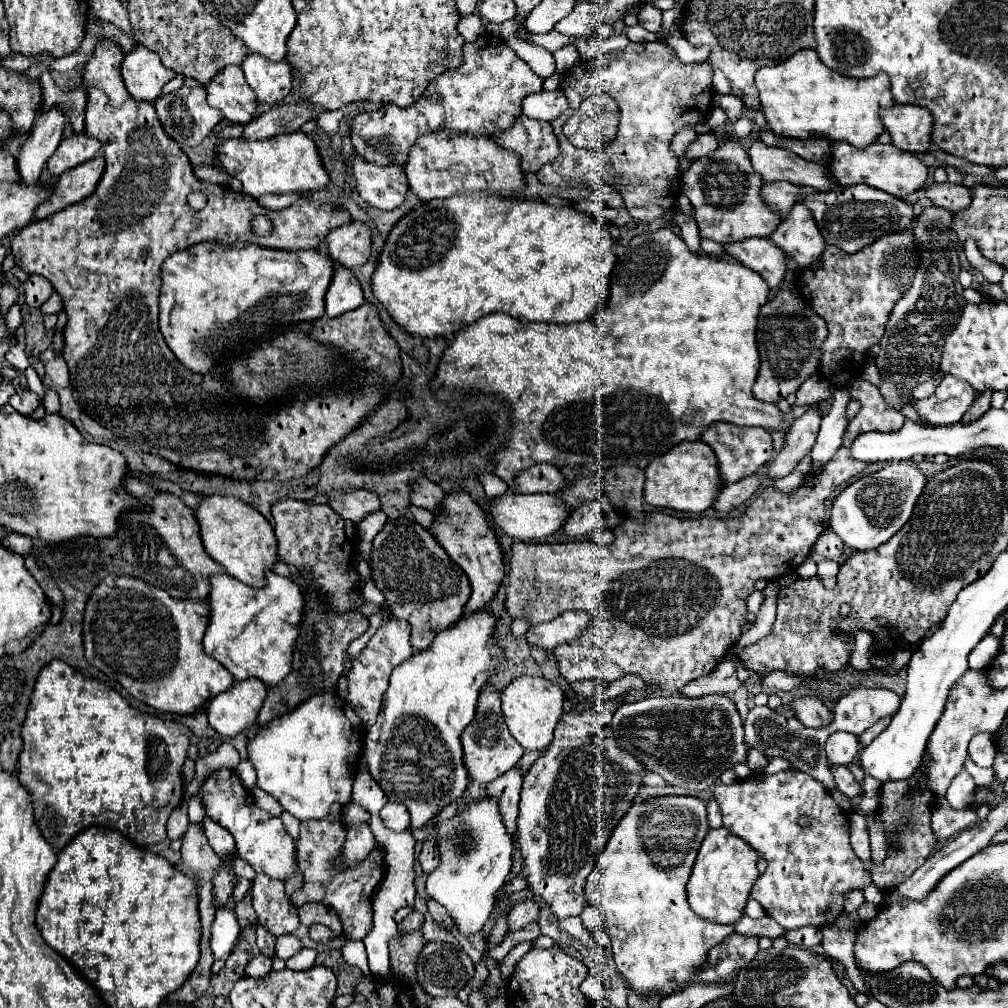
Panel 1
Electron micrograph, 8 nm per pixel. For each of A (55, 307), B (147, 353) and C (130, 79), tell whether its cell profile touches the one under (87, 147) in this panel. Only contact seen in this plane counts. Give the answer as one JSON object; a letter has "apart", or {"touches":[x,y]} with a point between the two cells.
{"A":"apart","B":{"touches":[94,137]},"C":"apart"}

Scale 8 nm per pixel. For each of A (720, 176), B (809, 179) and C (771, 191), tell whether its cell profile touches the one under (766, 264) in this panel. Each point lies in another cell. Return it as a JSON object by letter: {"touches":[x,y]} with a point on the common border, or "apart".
{"A":{"touches":[746,238]},"B":"apart","C":"apart"}

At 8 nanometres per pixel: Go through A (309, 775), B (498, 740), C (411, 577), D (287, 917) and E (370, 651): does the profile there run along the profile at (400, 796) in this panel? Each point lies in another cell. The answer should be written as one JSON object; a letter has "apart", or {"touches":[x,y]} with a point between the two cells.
{"A":{"touches":[362,742]},"B":{"touches":[462,732]},"C":{"touches":[439,631]},"D":"apart","E":{"touches":[386,689]}}

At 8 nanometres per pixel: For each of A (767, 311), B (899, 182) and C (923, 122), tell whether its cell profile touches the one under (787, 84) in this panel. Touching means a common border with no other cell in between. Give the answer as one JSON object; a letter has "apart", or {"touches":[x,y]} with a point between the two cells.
{"A":"apart","B":{"touches":[852,143]},"C":{"touches":[880,116]}}

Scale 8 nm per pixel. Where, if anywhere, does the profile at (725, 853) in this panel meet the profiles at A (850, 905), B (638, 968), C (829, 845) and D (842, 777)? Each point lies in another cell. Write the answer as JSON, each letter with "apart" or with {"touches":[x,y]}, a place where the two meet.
{"A":"apart","B":{"touches":[686,890]},"C":{"touches":[742,839]},"D":"apart"}

